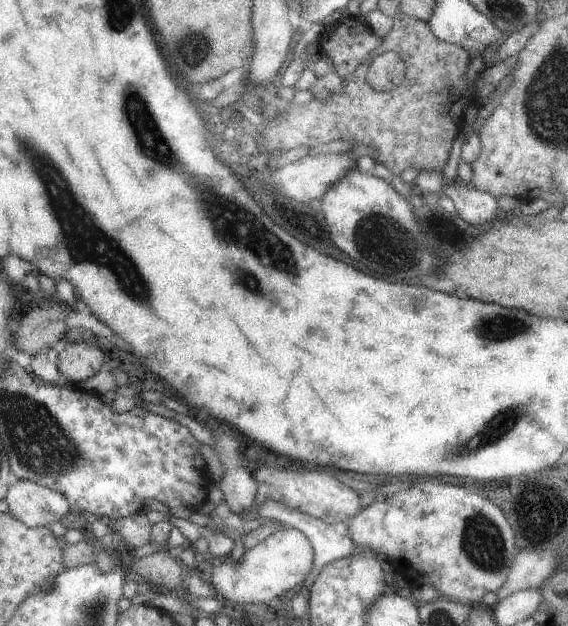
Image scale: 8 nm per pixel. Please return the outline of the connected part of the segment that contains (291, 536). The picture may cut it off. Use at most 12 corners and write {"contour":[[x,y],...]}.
{"contour":[[274,530],[210,568],[230,609],[264,605],[312,568],[308,539]]}

